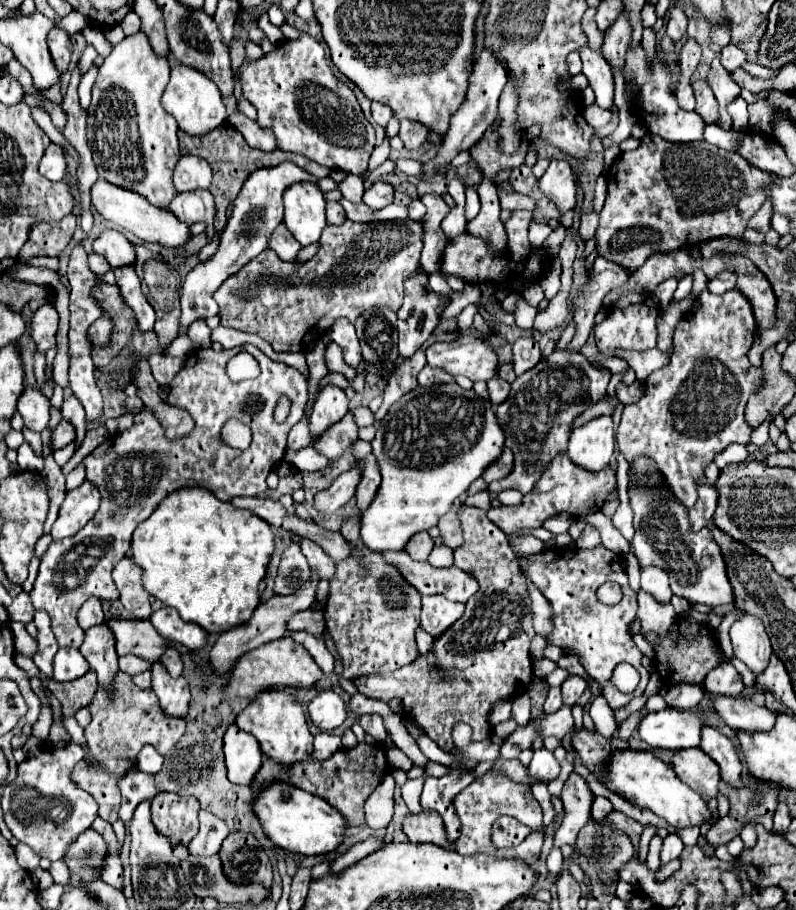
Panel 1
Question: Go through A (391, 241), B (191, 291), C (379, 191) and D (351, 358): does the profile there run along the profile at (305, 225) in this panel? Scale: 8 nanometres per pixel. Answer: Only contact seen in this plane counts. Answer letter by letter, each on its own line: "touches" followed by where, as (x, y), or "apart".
A: touches (322, 233)
B: touches (286, 189)
C: apart
D: apart

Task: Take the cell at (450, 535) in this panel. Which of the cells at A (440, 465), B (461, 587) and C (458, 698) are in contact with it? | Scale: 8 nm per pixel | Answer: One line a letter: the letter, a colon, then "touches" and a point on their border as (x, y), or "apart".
A: touches (442, 515)
B: apart
C: touches (460, 529)

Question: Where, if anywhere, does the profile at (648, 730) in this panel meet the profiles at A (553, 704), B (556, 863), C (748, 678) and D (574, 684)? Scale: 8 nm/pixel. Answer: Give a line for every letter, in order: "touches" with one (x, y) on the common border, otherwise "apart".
A: apart
B: apart
C: apart
D: apart

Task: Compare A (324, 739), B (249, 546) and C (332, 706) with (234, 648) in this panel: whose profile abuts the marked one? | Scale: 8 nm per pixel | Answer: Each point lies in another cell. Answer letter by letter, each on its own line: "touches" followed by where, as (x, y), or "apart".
A: apart
B: touches (242, 623)
C: apart

